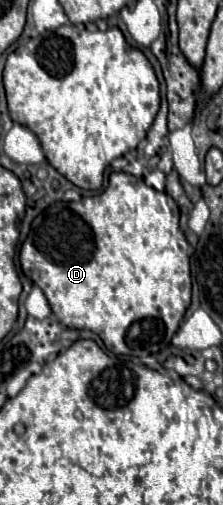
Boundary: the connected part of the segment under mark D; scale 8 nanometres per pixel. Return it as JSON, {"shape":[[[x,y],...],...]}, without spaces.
{"shape":[[[112,172],[108,178],[108,188],[102,194],[90,196],[90,198],[82,198],[80,202],[58,202],[52,204],[50,208],[46,208],[46,212],[38,214],[34,218],[32,230],[26,238],[26,242],[20,248],[20,266],[22,272],[26,274],[26,278],[30,278],[48,298],[48,304],[54,312],[54,316],[68,328],[86,328],[96,332],[102,342],[106,344],[106,348],[112,354],[128,354],[128,356],[148,356],[148,354],[156,354],[162,348],[170,346],[172,336],[178,332],[178,326],[190,306],[190,292],[192,292],[192,274],[190,274],[190,258],[188,258],[188,242],[186,236],[180,228],[180,210],[176,206],[176,202],[164,194],[164,192],[156,192],[154,188],[146,186],[144,180],[126,174],[126,172]]]}

